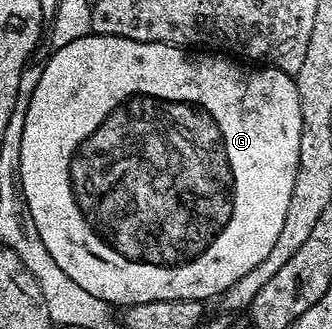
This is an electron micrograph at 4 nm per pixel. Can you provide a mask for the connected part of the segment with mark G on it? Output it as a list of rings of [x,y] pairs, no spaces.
[[[92,33],[82,39],[74,39],[74,43],[66,43],[66,47],[53,53],[43,62],[43,66],[42,79],[38,79],[38,87],[34,87],[34,95],[30,95],[30,107],[26,111],[26,127],[22,127],[20,186],[24,192],[28,214],[34,219],[34,227],[38,227],[38,235],[42,235],[42,243],[46,251],[50,251],[54,263],[58,263],[58,267],[62,267],[62,271],[66,271],[66,275],[74,279],[74,283],[78,283],[78,287],[90,291],[90,295],[98,295],[98,299],[108,302],[113,307],[154,303],[154,299],[194,299],[207,302],[208,297],[219,298],[227,289],[234,287],[234,283],[238,283],[242,275],[254,271],[254,267],[258,267],[258,263],[266,259],[266,255],[273,249],[282,231],[282,223],[286,220],[286,207],[290,207],[290,191],[294,191],[294,179],[298,171],[298,151],[302,139],[302,107],[293,74],[271,67],[253,67],[251,64],[241,63],[239,60],[229,59],[212,51],[189,51],[178,45],[162,43],[138,43],[134,39],[122,39],[101,33]]]

